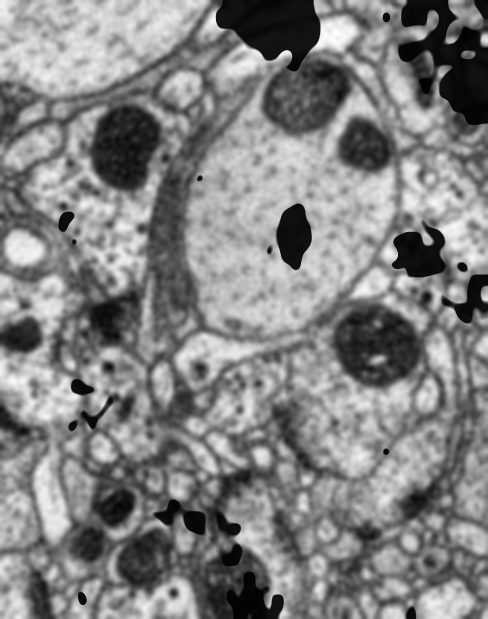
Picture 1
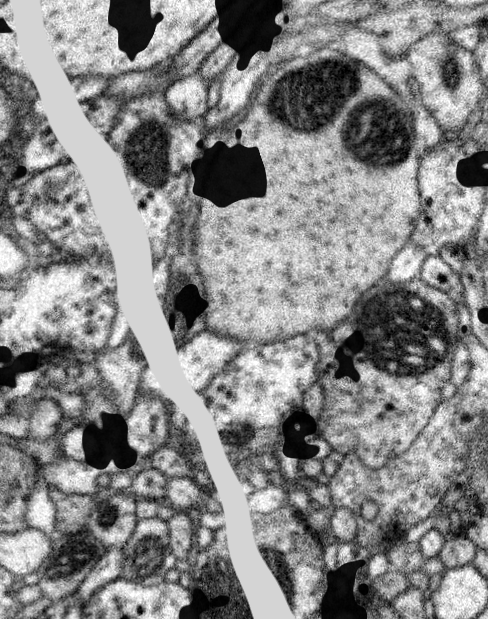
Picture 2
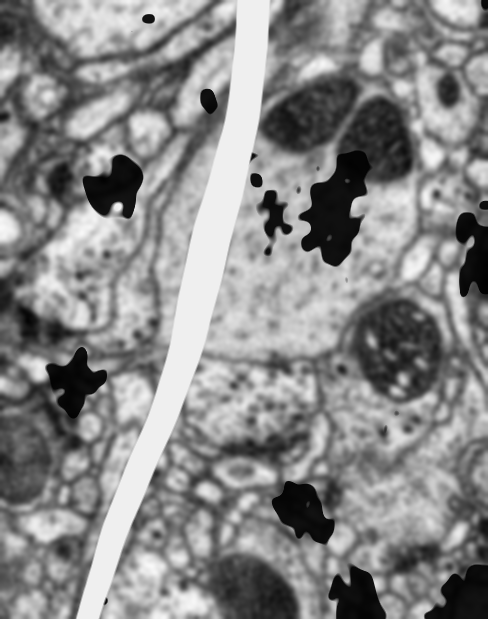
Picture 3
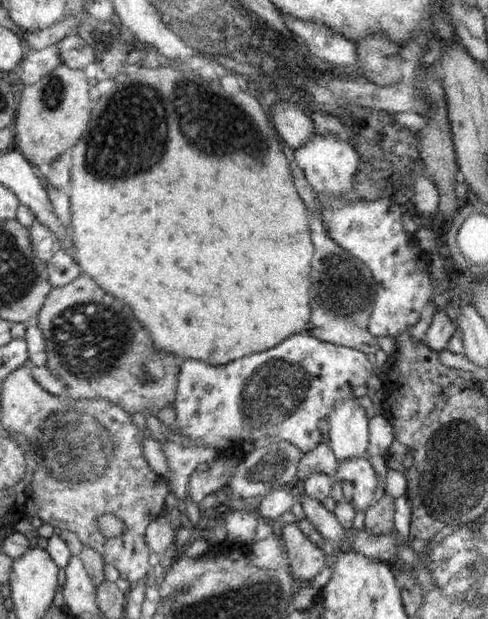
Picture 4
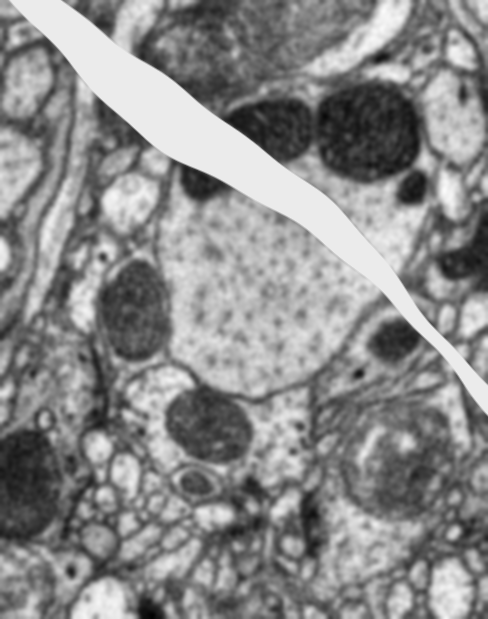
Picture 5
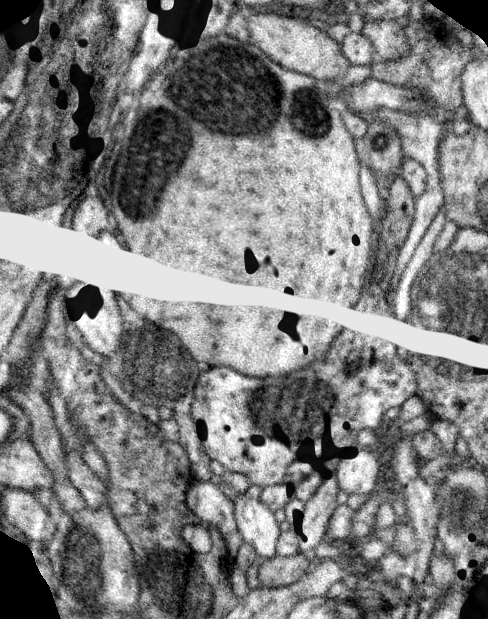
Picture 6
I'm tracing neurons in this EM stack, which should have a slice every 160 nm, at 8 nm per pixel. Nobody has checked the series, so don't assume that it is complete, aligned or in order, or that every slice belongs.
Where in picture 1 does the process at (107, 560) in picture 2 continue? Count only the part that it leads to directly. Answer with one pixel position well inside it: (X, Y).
(80, 614)

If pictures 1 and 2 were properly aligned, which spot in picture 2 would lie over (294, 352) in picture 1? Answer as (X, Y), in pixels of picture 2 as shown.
(315, 342)

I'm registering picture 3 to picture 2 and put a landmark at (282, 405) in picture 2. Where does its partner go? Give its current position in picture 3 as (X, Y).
(277, 417)

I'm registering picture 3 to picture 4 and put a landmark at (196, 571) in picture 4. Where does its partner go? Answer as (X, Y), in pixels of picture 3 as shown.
(292, 562)

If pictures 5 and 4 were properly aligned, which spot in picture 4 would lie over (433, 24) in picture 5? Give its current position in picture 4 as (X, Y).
(81, 36)

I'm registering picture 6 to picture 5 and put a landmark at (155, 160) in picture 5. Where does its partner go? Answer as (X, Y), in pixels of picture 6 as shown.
(91, 203)

